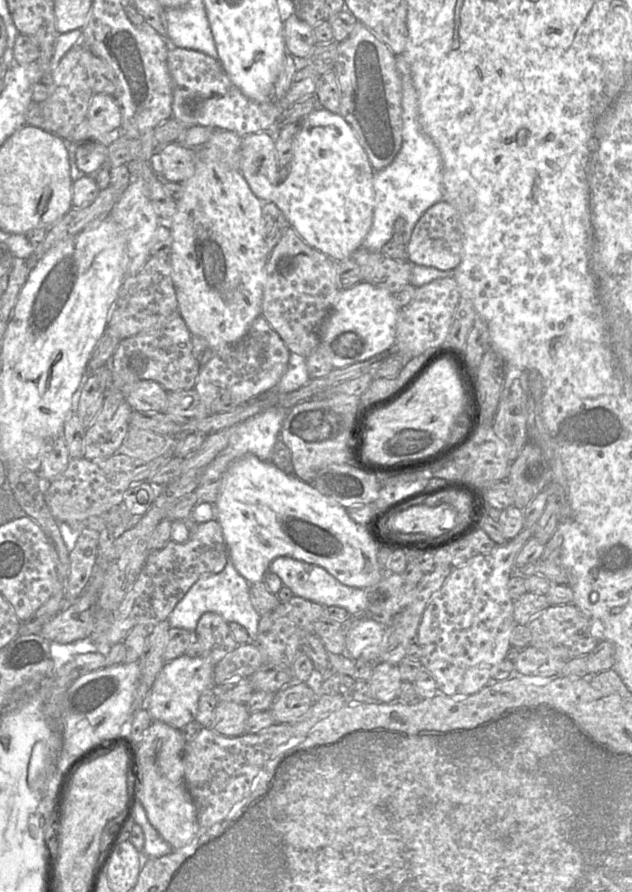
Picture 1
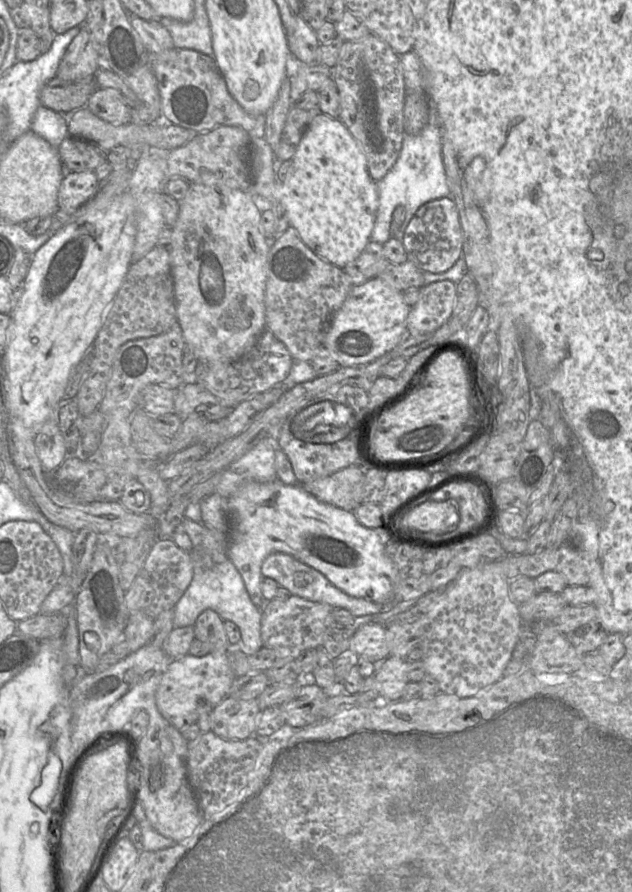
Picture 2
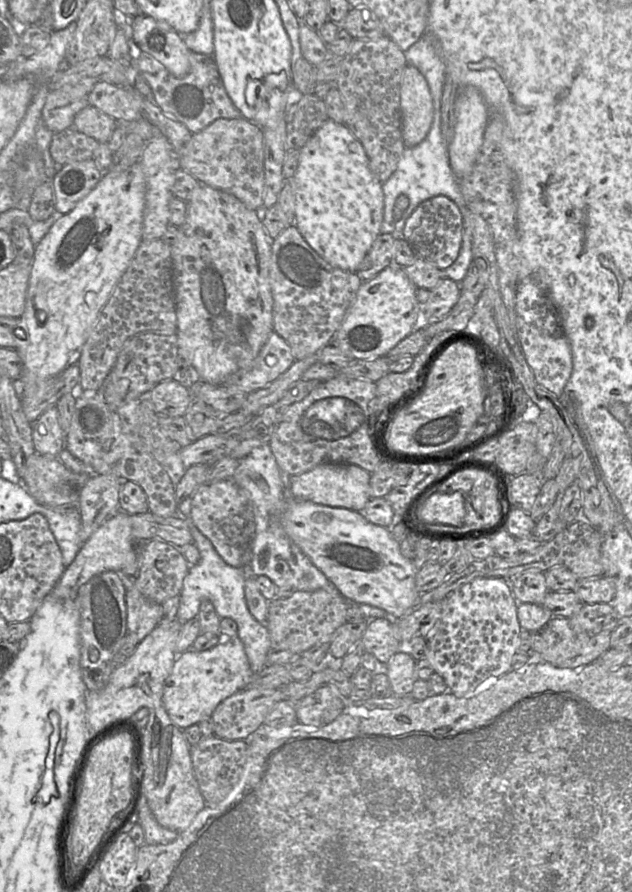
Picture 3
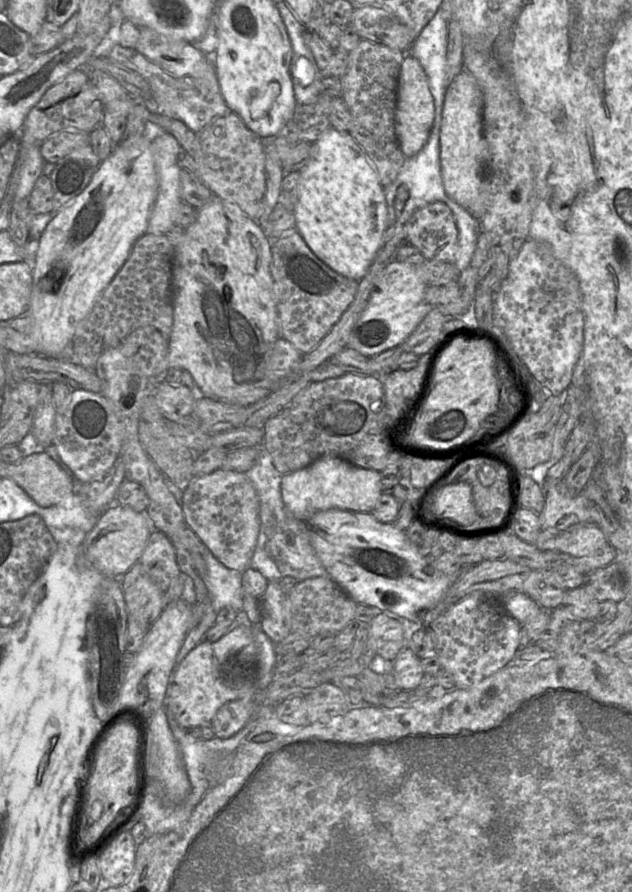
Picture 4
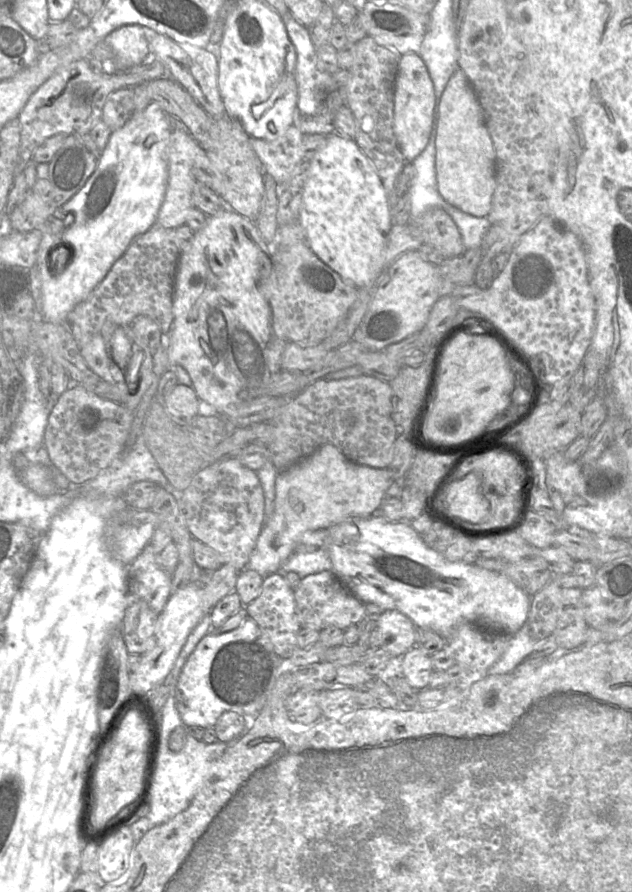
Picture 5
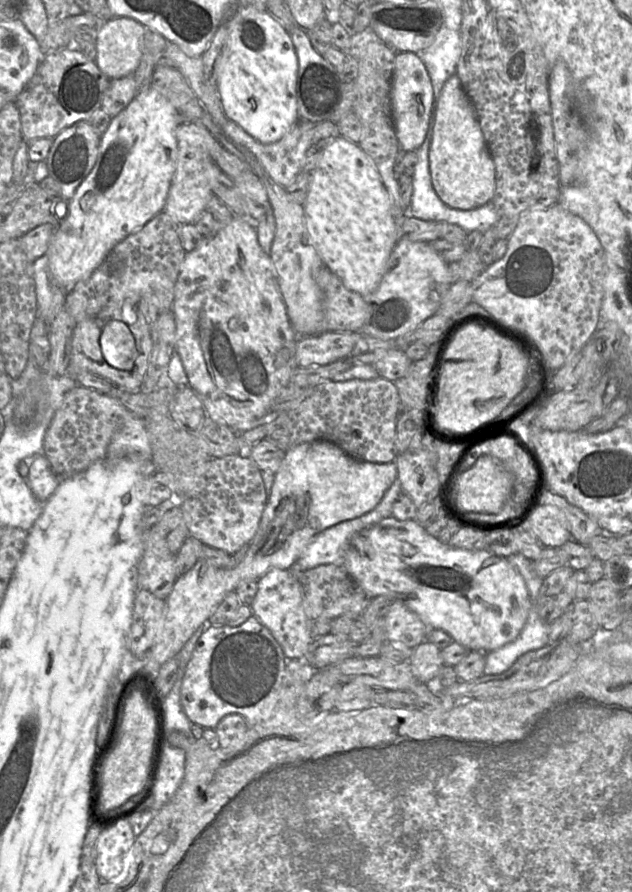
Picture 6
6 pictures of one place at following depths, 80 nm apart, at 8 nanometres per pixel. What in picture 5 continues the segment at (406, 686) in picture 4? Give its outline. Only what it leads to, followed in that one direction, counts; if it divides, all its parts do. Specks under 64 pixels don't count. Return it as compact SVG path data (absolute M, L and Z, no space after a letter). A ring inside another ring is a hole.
M414 646L402 656L402 677L416 690L428 687L433 672L430 655L421 647Z

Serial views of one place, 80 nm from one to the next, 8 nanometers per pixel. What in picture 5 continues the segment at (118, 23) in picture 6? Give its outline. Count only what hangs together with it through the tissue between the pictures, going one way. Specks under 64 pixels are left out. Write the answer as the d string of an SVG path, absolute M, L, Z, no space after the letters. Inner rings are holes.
M140 25L120 26L106 37L105 42L114 52L119 69L139 66L150 57L149 42Z

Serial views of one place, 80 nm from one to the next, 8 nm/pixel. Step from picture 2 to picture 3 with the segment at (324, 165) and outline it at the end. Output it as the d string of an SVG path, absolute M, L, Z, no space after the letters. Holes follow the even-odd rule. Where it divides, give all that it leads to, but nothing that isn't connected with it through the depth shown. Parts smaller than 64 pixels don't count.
M327 119L300 149L298 167L292 178L294 225L325 261L356 272L381 233L384 213L382 183L371 170L361 142L345 124Z

